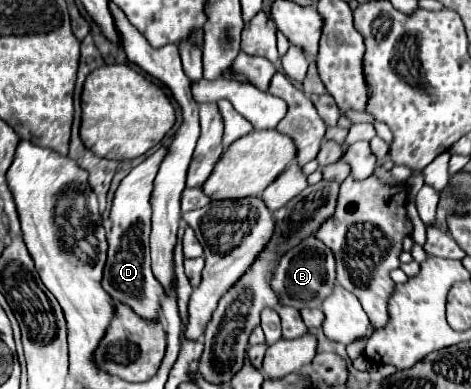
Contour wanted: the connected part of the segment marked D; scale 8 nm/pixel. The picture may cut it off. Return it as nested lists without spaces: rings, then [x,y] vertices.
[[[161,146],[155,154],[147,156],[121,180],[111,206],[113,228],[107,236],[109,252],[107,252],[107,268],[103,274],[103,288],[107,288],[107,292],[115,302],[129,304],[139,316],[149,320],[159,316],[159,300],[161,300],[159,284],[155,284],[155,276],[151,276],[151,260],[149,260],[151,192],[153,192],[153,180],[167,152],[169,148]]]

